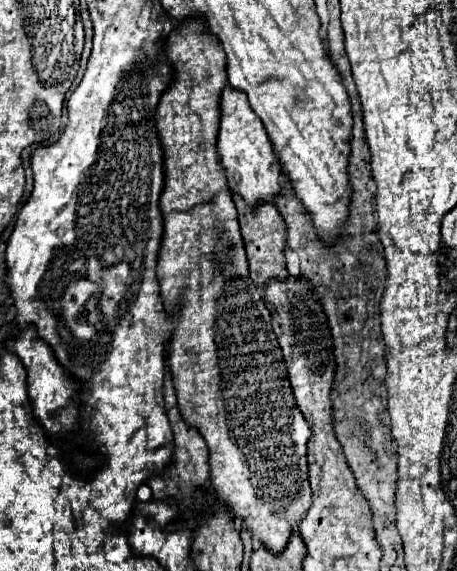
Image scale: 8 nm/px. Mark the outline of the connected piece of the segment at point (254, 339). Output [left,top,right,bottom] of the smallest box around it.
[156,20,312,554]

